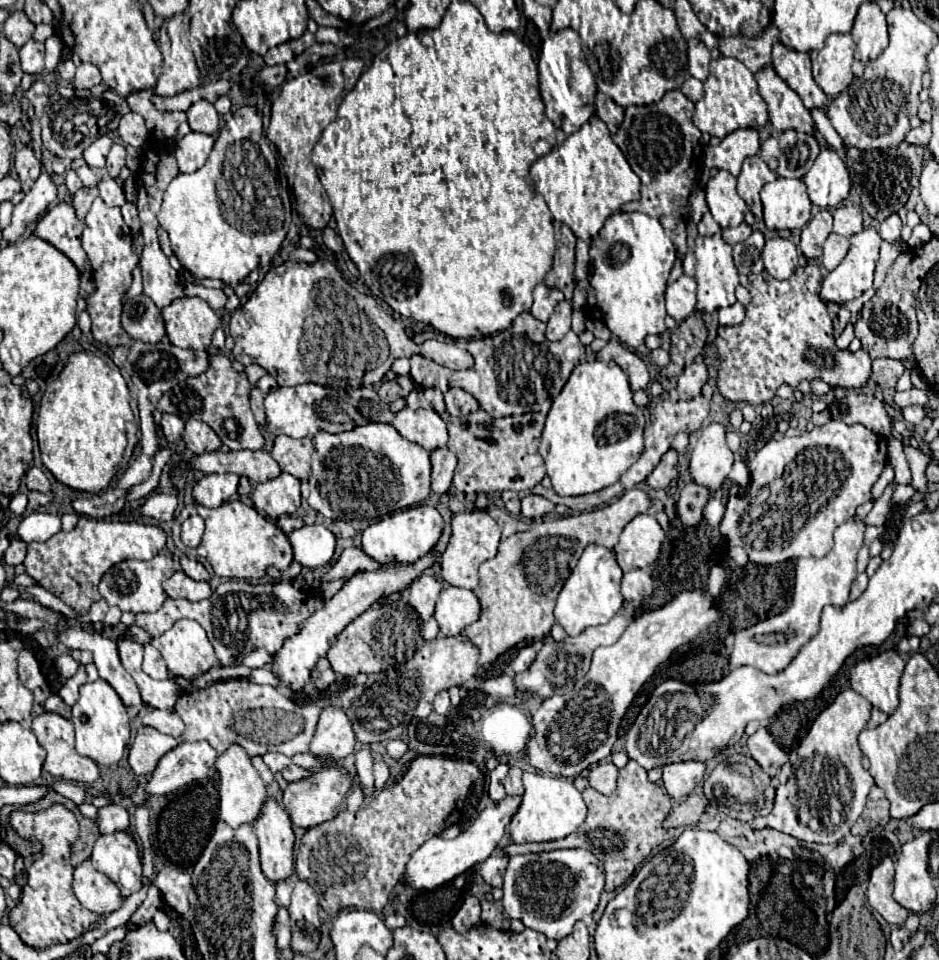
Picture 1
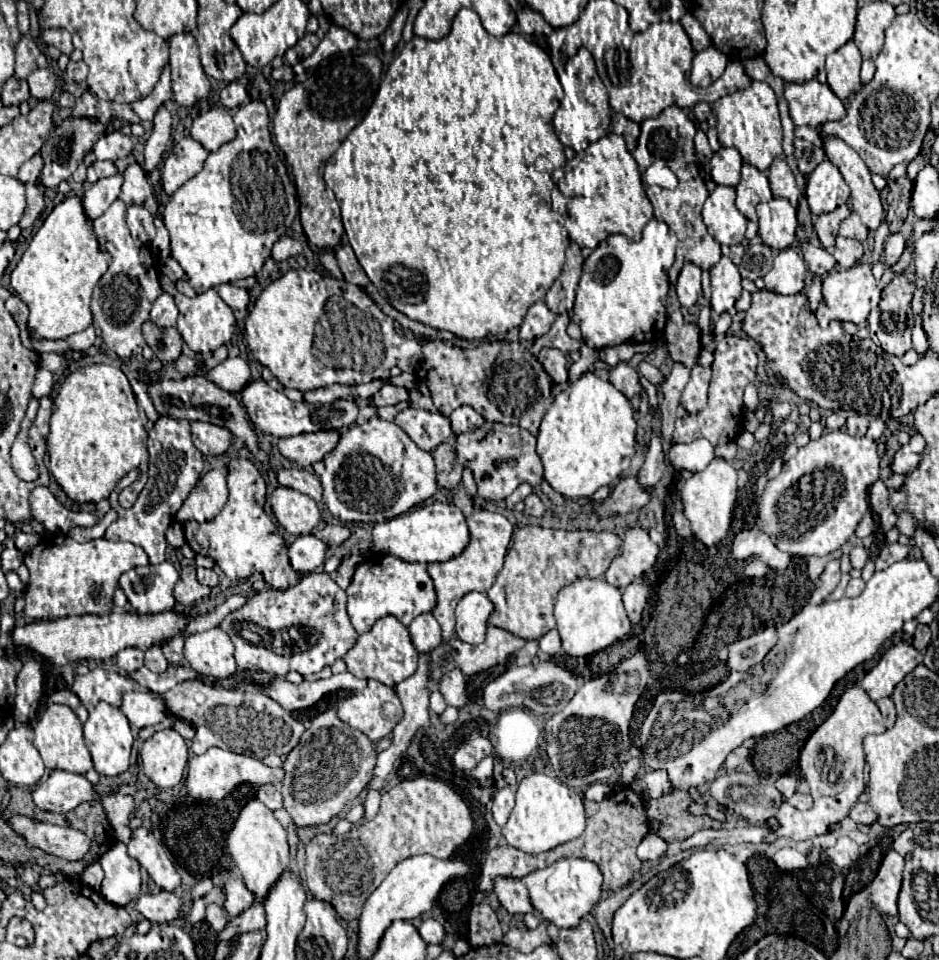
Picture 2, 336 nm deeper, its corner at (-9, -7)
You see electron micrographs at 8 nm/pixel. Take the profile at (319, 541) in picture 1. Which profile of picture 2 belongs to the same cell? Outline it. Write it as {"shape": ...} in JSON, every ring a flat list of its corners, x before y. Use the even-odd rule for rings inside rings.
{"shape":[[301,535,287,547,291,567,303,575,321,567,325,561,325,553,327,545,315,535]]}

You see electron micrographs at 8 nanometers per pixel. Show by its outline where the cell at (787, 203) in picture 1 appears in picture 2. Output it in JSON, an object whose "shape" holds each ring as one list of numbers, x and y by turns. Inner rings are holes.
{"shape":[[771,199,769,203,757,205,757,217,759,217,759,235,763,243,771,249,787,249,795,241,795,231,797,231,797,209,787,201,787,199]]}

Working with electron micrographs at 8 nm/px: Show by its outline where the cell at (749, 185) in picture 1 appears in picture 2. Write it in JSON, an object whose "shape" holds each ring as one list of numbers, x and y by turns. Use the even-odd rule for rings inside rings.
{"shape":[[747,163,741,169,741,181,735,187,735,191,737,191,735,205,749,221,757,221,757,213,755,213,757,203,773,199,767,175]]}

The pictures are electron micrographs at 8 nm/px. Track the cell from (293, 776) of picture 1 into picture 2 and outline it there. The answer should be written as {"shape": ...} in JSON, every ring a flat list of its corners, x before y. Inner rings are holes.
{"shape":[[211,747,203,755,191,755,191,759,187,763,185,787,187,787,187,793,191,797,195,797,196,801,221,801,239,783,257,783,257,785,281,783,283,781,283,773,285,773,283,769,267,767,259,759,253,759,249,755,237,755,233,751,225,751,225,749,219,749,219,747]]}

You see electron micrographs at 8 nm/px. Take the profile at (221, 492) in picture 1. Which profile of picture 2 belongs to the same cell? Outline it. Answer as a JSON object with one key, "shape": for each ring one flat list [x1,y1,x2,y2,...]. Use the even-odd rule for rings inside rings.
{"shape":[[211,469,191,489,189,497,185,499,185,503,177,511,175,519,179,523,191,521,191,519,195,519,199,523,211,521,223,509,227,495,229,495,229,489,227,489,225,475,217,469]]}

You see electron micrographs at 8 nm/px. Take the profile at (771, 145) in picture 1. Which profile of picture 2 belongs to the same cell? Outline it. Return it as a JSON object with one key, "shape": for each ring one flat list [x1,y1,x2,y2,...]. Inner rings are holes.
{"shape":[[775,159,767,177,769,177,769,185,771,185,771,191,773,191,775,197,787,199,793,207,799,207,801,191,795,183,795,175,793,175,791,167,787,165,787,161]]}

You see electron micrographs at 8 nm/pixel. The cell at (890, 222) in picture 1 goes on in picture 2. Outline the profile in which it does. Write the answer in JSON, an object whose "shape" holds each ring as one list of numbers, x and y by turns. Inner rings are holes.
{"shape":[[893,233,885,239,882,263,887,267,895,265,895,261,900,258,907,240,900,233]]}

